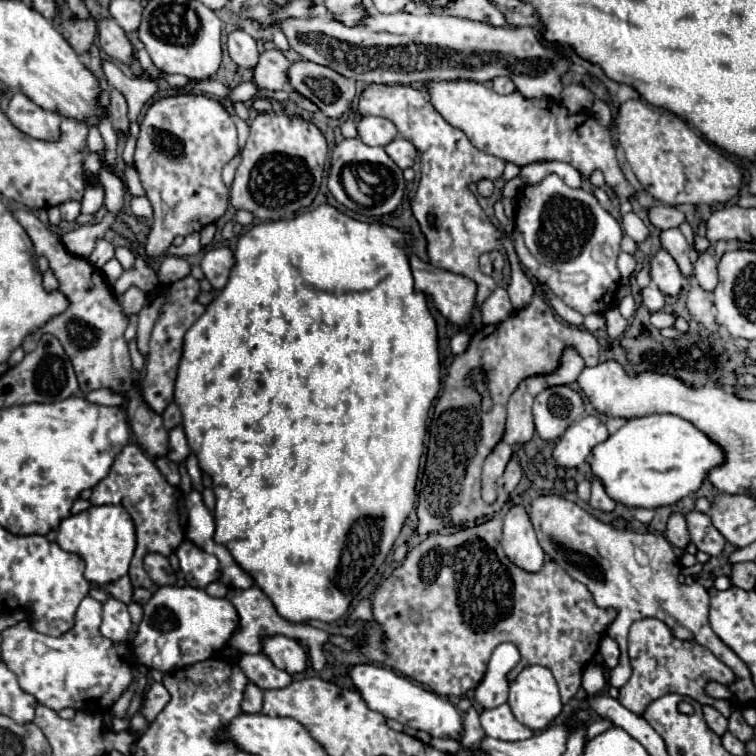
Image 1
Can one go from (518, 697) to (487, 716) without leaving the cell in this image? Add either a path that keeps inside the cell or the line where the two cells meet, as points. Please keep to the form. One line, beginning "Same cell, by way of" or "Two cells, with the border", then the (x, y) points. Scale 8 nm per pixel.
Two cells, with the border (507, 703), (511, 707), (515, 718), (521, 724), (534, 731), (534, 733)

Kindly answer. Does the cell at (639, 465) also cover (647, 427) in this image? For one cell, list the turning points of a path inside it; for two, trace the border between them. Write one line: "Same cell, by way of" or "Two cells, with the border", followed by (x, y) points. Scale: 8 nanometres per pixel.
Same cell, by way of (641, 446)

